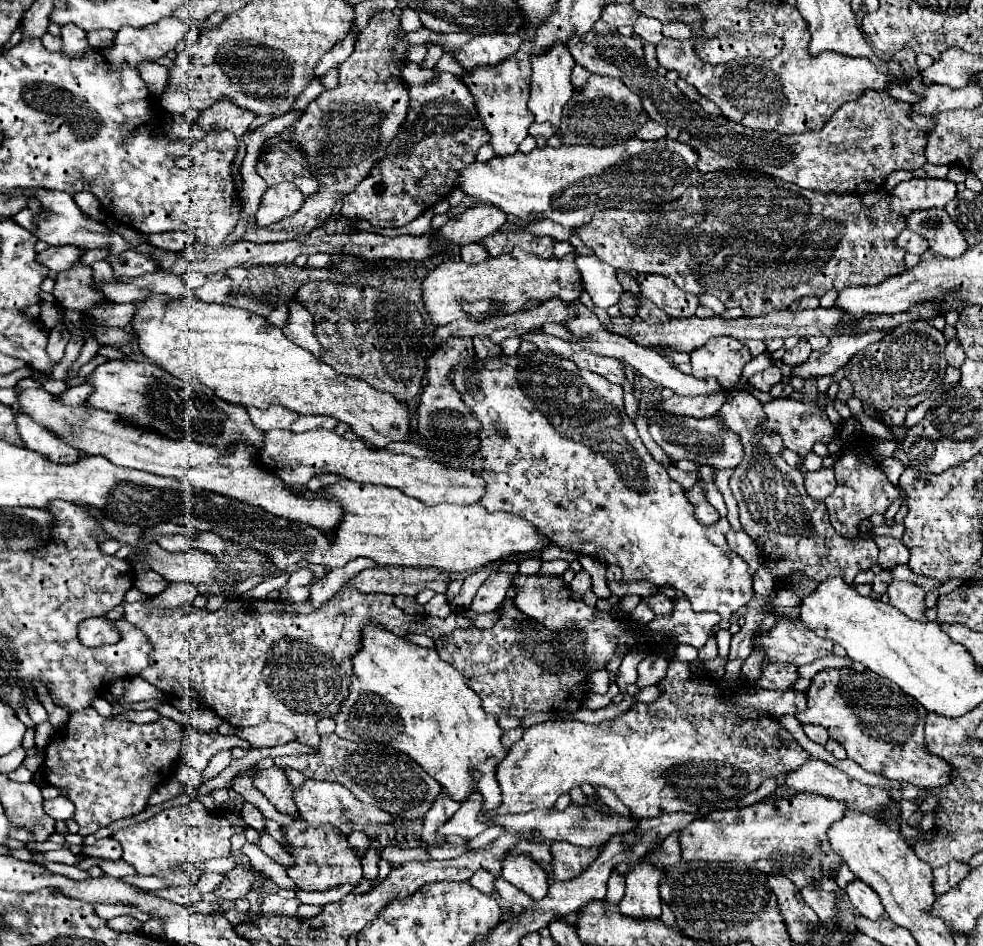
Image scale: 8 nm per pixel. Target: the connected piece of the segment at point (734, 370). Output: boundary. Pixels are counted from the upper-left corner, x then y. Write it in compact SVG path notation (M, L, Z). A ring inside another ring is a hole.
M728 336L710 338L704 346L690 354L692 376L700 380L716 378L722 388L734 388L750 358L752 356L742 342Z

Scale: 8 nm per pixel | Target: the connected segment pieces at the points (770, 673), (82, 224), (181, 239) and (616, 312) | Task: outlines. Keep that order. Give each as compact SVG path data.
M766 660L762 664L762 676L754 682L754 688L768 690L788 690L798 682L798 666L794 664L774 664Z
M38 190L36 192L36 200L40 200L44 204L46 212L32 214L32 210L26 208L24 212L18 212L14 216L14 222L20 224L22 228L26 228L28 232L32 232L38 240L42 240L42 242L46 242L50 246L72 244L72 246L82 246L86 250L94 250L94 248L100 248L100 246L108 244L110 246L110 256L106 258L108 262L112 262L112 258L116 258L120 252L132 248L132 246L128 246L128 242L120 234L108 232L108 228L102 222L96 222L96 220L90 220L88 216L84 216L70 194L66 194L66 192L52 192L52 190Z
M164 232L164 234L148 234L146 236L148 242L156 248L162 248L162 250L172 250L172 252L180 252L184 248L188 248L194 240L194 236L188 232Z
M624 294L624 296L622 296L622 302L616 304L616 306L612 306L612 308L608 310L608 316L610 316L610 318L616 318L616 316L636 318L636 300L634 300L632 296Z

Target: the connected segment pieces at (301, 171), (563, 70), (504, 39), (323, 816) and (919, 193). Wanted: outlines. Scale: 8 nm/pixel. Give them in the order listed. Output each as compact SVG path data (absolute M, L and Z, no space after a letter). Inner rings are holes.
M278 142L256 166L256 172L266 180L268 186L278 186L280 182L294 182L304 196L318 192L318 180L312 176L306 158L296 152L290 142Z
M554 46L544 54L532 56L532 88L530 88L530 100L528 100L528 108L534 114L534 122L550 122L556 136L562 138L562 130L560 130L560 118L562 118L562 106L566 104L566 100L570 100L572 96L572 84L570 84L570 76L572 76L572 68L574 68L574 58L570 56L568 48L564 46Z
M480 34L468 40L460 50L450 50L464 70L472 70L478 64L500 64L514 56L522 44L520 34Z
M306 780L300 790L294 790L294 800L302 820L308 824L330 824L338 828L340 824L356 824L356 826L370 826L370 824L392 824L394 816L384 812L378 806L362 804L352 796L350 790L342 788L338 782L320 782L320 780Z
M912 178L892 192L892 210L908 216L914 210L944 208L956 196L956 184L950 180Z

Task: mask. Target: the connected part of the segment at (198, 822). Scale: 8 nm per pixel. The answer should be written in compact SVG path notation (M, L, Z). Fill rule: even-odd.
M190 800L188 804L180 804L180 806L172 806L172 808L166 808L158 814L154 814L152 818L144 820L144 822L138 822L134 826L128 826L128 828L122 828L118 832L114 832L114 838L122 844L124 848L124 860L128 864L132 864L136 868L138 874L144 874L144 876L158 876L166 882L166 886L182 886L182 884L196 884L196 880L202 876L202 870L194 870L194 872L186 872L182 870L180 866L182 864L200 864L200 862L206 862L206 860L212 860L212 858L222 858L222 856L228 856L230 854L230 838L234 834L242 834L246 830L246 822L240 822L240 824L232 824L228 822L220 812L208 812L200 802L194 802Z

